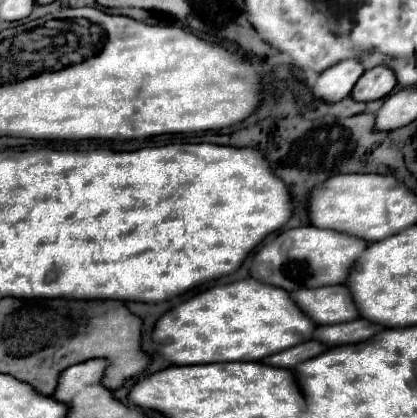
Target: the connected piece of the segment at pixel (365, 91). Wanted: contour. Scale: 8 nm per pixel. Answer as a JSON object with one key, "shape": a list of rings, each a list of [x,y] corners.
{"shape":[[[374,67],[358,79],[350,97],[354,101],[368,103],[368,101],[376,101],[376,99],[386,97],[394,87],[396,87],[394,73],[388,67]]]}

